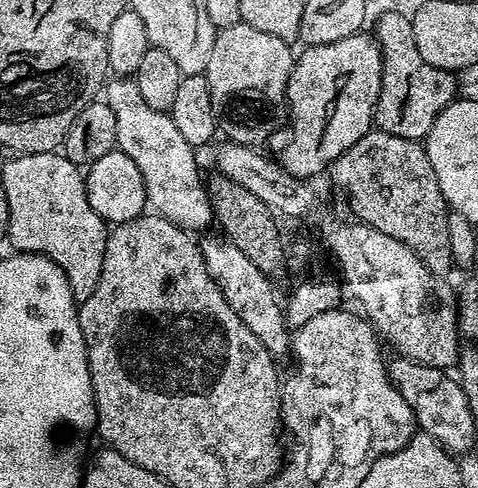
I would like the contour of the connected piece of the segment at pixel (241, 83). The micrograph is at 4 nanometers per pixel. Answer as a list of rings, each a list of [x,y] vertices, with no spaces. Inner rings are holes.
[[[246,23],[218,30],[204,76],[211,85],[211,105],[220,117],[220,130],[226,131],[232,142],[257,147],[272,133],[271,124],[257,123],[253,115],[259,114],[261,107],[286,106],[287,81],[295,62],[293,49],[279,37],[271,37],[271,33],[263,33]],[[225,111],[233,115],[225,115]]]

